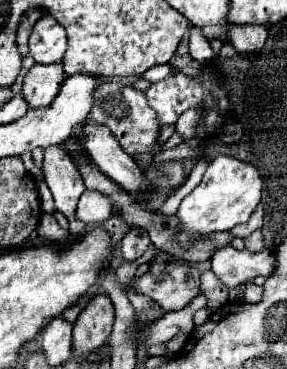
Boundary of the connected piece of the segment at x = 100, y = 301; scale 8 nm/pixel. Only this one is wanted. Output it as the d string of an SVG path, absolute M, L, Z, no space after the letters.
M104 293L94 295L74 323L72 349L76 353L90 353L102 347L112 333L112 323L114 323L114 307L110 297Z

